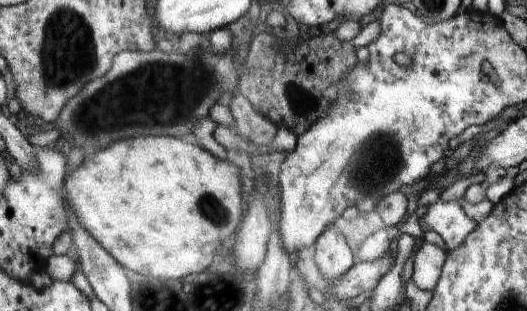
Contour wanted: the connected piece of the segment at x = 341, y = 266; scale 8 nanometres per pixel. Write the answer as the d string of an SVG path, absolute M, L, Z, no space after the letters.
M335 224L324 230L324 233L317 238L313 249L315 264L323 274L327 286L329 280L341 278L341 274L345 274L355 264L352 250Z

